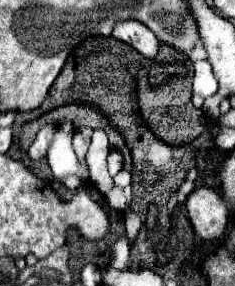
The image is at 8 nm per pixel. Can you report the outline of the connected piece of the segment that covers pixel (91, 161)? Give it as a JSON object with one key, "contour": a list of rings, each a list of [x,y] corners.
{"contour":[[[95,130],[91,138],[91,146],[87,152],[87,164],[91,182],[97,186],[101,194],[107,194],[113,188],[113,178],[107,172],[107,154],[109,154],[109,142],[105,130]]]}

